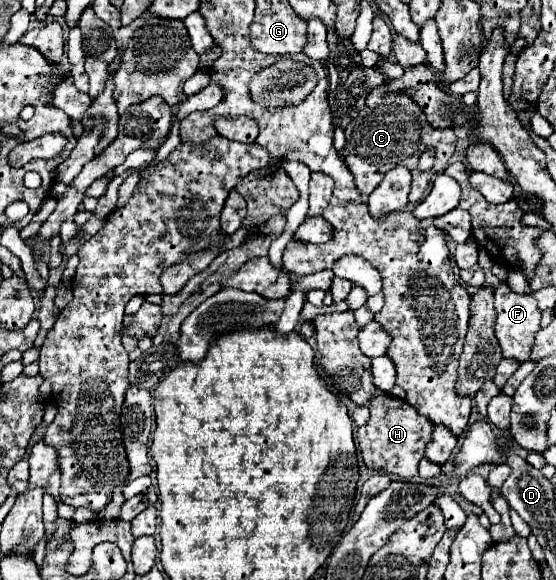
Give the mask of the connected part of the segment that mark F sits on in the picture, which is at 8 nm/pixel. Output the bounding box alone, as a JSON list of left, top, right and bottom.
[496,282,540,362]

